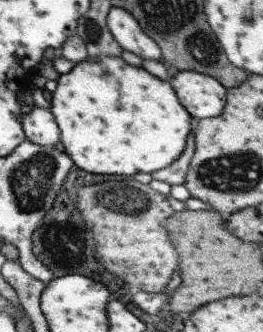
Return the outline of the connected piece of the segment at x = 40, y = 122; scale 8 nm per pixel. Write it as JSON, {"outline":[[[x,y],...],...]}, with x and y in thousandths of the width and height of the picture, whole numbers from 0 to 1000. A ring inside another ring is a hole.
{"outline":[[[129,319],[84,361],[95,410],[122,431],[163,437],[228,437],[228,395],[205,364],[205,346],[183,325]]]}

